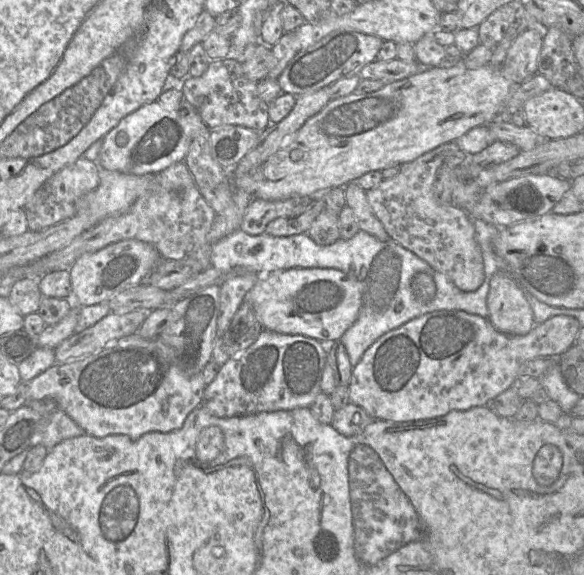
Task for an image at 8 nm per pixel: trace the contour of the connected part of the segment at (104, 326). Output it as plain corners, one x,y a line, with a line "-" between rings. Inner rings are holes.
137,309
125,314
109,313
94,326
73,333
54,350
56,364
100,352
107,345
138,331
151,310

